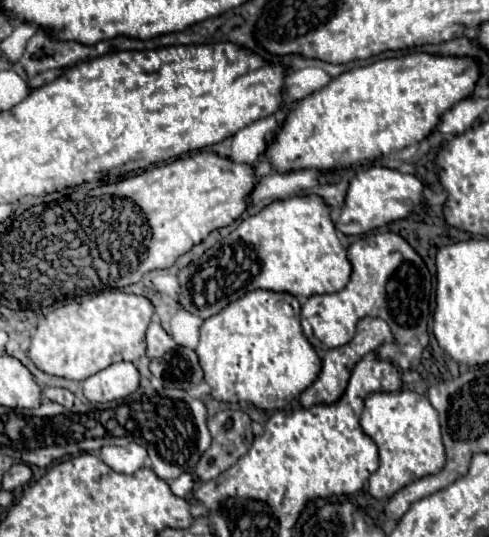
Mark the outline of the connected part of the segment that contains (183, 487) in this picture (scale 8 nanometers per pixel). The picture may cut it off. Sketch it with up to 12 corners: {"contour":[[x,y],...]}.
{"contour":[[182,474],[170,484],[172,492],[182,498],[192,492],[194,480]]}

